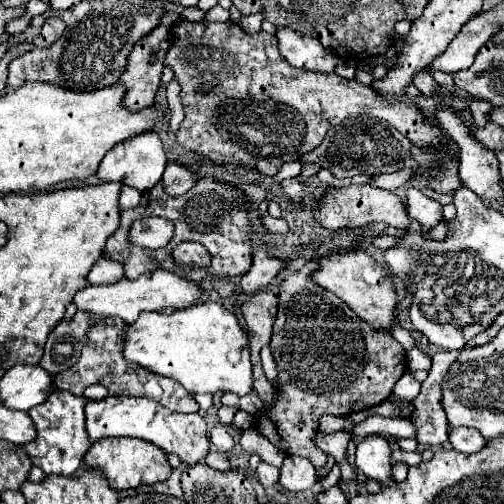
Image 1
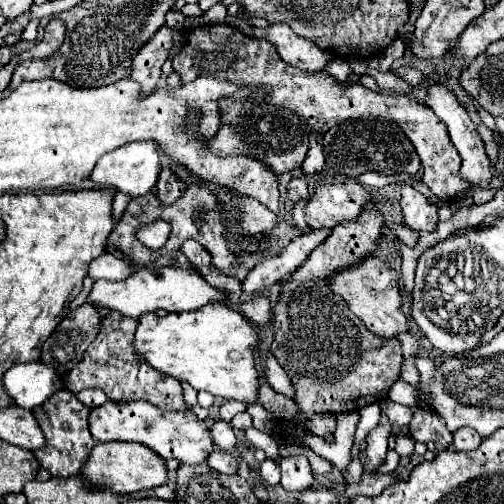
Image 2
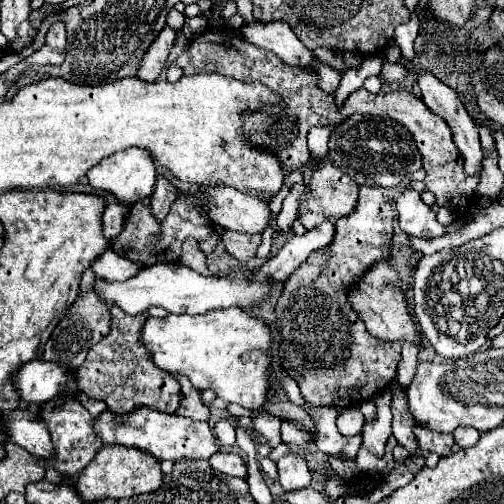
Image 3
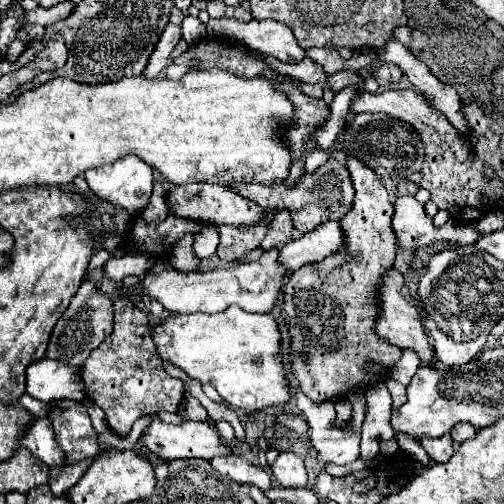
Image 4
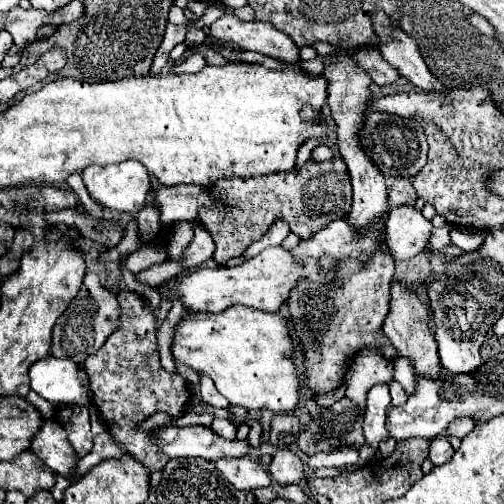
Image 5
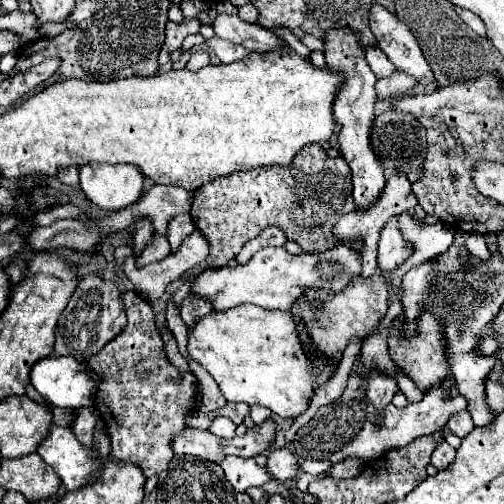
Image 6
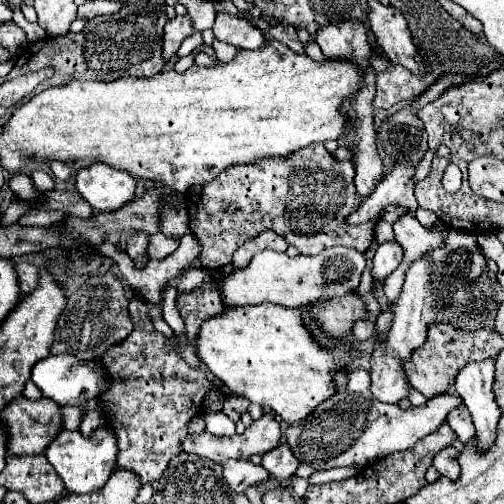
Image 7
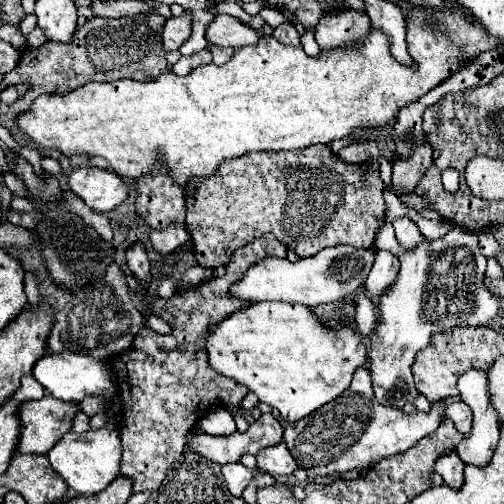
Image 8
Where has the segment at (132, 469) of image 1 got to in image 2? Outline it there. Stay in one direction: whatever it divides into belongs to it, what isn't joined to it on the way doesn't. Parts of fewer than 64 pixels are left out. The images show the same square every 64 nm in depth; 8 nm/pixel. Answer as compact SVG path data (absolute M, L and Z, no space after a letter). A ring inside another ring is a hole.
M100 442L92 448L88 460L82 466L82 476L90 484L108 486L114 494L130 494L146 488L156 488L166 482L168 468L166 460L152 448L138 442Z

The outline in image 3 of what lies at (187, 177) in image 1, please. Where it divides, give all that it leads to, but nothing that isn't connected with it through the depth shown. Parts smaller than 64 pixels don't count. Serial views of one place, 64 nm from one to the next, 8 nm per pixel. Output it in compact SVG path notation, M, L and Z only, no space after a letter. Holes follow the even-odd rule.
M158 176L156 188L154 188L154 194L152 194L152 202L150 202L154 216L156 216L158 220L162 220L162 218L168 214L172 202L174 202L178 196L180 196L180 190L178 190L176 186L172 186L172 182L170 182L168 178Z

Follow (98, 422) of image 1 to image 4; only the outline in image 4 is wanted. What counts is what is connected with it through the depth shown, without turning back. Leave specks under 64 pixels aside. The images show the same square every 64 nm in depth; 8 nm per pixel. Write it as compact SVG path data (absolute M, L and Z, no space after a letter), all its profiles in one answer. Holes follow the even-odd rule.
M156 414L152 416L152 422L146 426L142 436L138 438L136 446L140 450L148 450L156 454L162 460L176 460L176 458L214 458L214 456L224 456L228 454L226 444L220 440L218 432L208 424L208 422L182 422L182 424L166 424L160 420Z

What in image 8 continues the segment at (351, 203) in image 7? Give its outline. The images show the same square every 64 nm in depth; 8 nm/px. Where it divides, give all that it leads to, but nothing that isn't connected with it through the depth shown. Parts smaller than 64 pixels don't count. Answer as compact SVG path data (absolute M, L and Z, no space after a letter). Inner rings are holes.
M308 146L292 152L254 152L240 160L226 160L216 176L208 180L190 180L186 196L186 230L194 242L194 256L202 268L220 268L230 262L234 250L272 232L282 244L300 258L314 256L328 246L350 244L354 248L372 248L375 236L384 223L386 204L378 158L370 164L342 162L328 146Z

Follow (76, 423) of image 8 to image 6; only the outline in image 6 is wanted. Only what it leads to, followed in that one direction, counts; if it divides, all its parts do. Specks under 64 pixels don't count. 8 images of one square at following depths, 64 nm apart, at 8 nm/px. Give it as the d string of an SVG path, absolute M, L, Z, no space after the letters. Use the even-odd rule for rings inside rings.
M54 407L52 410L53 423L58 426L70 427L73 420L74 410Z

